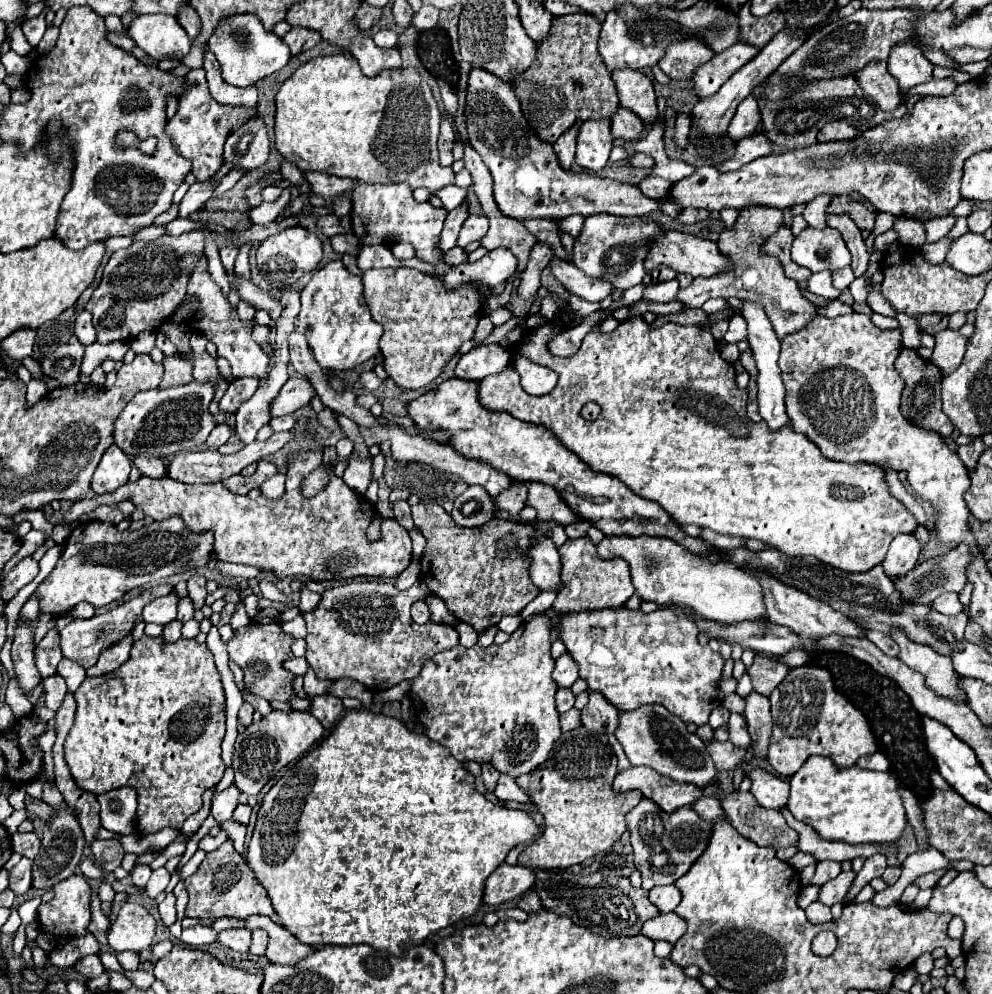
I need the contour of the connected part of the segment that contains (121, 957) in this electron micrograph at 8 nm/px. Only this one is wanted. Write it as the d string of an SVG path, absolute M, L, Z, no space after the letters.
M124 950L116 954L120 965L126 970L136 970L140 964L140 954L132 950Z

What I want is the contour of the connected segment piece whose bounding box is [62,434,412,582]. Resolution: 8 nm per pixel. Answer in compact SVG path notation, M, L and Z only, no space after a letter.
M328 434L324 440L320 440L320 446L316 448L300 448L296 450L288 460L288 480L286 480L286 492L278 500L268 500L268 498L256 498L250 500L248 496L238 496L228 492L220 482L218 484L182 484L172 478L164 480L152 480L146 476L140 476L136 482L128 482L116 492L110 494L94 494L88 492L84 498L76 500L70 508L68 514L64 514L64 522L76 522L96 510L102 504L116 506L122 500L130 500L138 510L142 510L146 516L152 516L154 520L166 520L170 516L180 516L194 534L204 534L212 532L214 534L214 556L216 560L222 562L234 562L234 564L246 564L246 566L256 566L262 572L270 572L276 578L286 578L286 576L304 576L304 580L314 580L314 582L324 582L324 580L350 580L350 578L396 578L402 570L408 568L412 560L412 540L406 528L402 528L394 518L380 518L380 540L368 540L368 526L376 520L378 512L372 502L368 502L364 496L354 492L352 488L346 486L346 482L332 474L328 476L328 484L322 492L316 496L306 498L302 494L302 484L304 478L322 468L322 450L330 444L334 444L336 438Z

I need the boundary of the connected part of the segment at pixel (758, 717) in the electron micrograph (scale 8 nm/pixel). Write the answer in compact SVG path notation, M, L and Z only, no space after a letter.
M750 692L746 696L746 710L744 716L748 720L748 732L754 744L754 756L766 758L768 752L768 738L770 738L770 702L766 696L758 692Z

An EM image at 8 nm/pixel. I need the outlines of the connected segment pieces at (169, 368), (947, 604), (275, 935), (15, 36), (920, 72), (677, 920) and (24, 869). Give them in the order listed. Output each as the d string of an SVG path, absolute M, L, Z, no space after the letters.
M164 358L164 378L160 382L160 388L170 388L170 386L182 386L182 384L190 384L192 378L192 362L184 360L184 358Z
M948 592L948 594L938 596L938 598L934 600L934 610L944 612L944 614L948 614L948 616L958 614L958 612L962 610L962 604L960 604L960 600L958 600L958 594Z
M252 915L244 920L247 929L262 929L270 934L266 958L274 964L298 964L298 960L304 960L316 948L302 944L294 934L290 934L280 924L272 922L268 916Z
M16 26L8 36L10 36L10 42L12 42L12 50L14 50L16 54L20 54L20 56L28 56L28 52L32 50L32 46L30 46L28 40L24 38L22 28Z
M898 44L890 52L888 70L898 80L902 90L910 90L932 80L934 64L930 64L930 60L916 46Z
M674 912L658 914L642 926L642 934L650 940L666 940L674 944L686 932L686 920Z
M22 858L12 870L10 870L10 890L16 894L28 892L32 886L32 860Z

